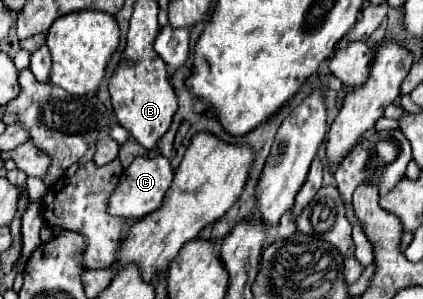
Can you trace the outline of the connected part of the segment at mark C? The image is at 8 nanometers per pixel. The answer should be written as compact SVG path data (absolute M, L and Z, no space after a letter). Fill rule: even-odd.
M164 156L134 158L132 164L120 176L118 186L114 188L114 192L108 198L108 214L120 216L120 218L144 218L146 214L154 212L162 204L162 198L172 184L172 178L174 178L174 172L170 168L168 158L164 158Z

